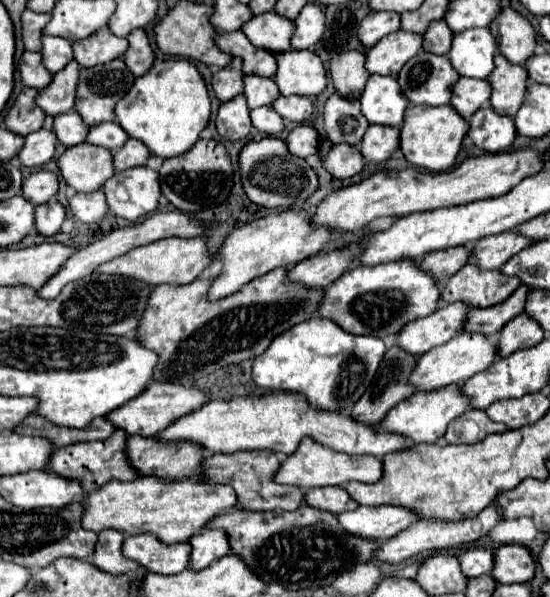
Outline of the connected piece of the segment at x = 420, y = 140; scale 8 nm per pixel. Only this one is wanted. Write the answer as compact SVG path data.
M410 105L404 113L404 123L400 127L400 149L404 157L416 167L422 167L426 171L446 171L454 165L466 131L468 123L450 105L444 107Z

